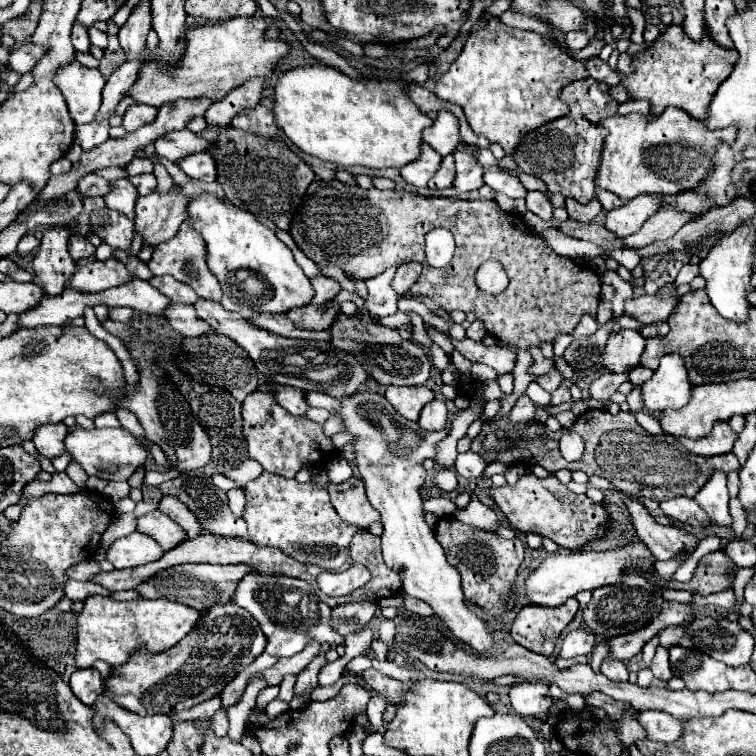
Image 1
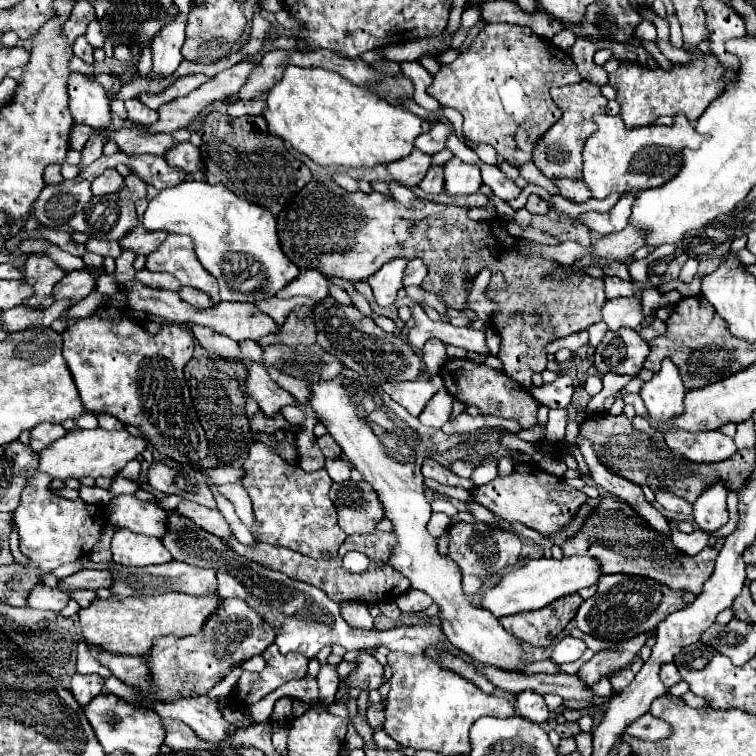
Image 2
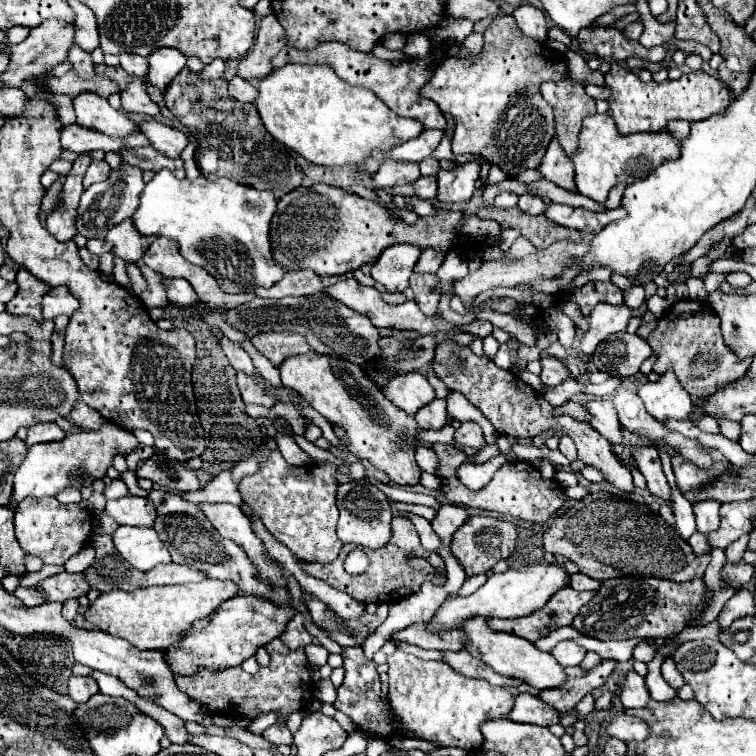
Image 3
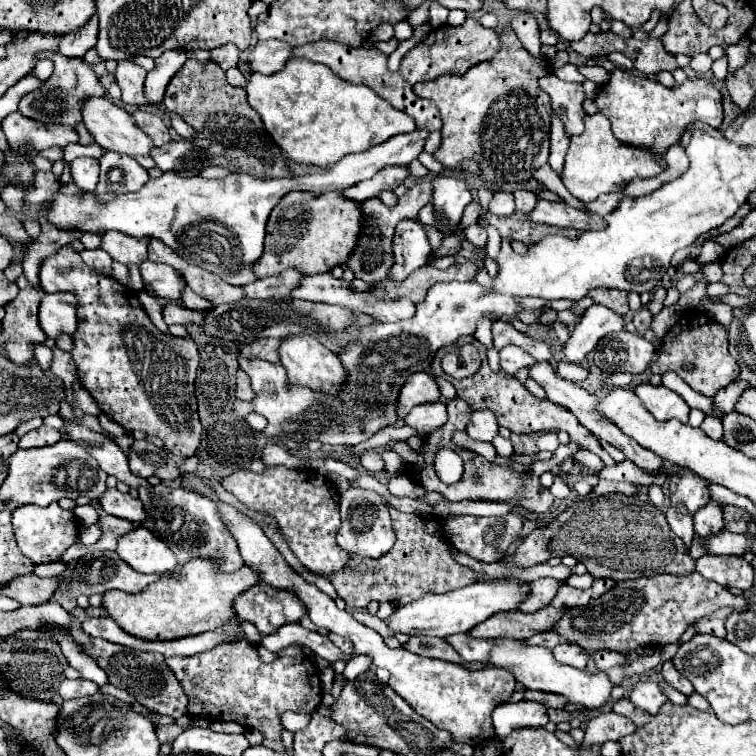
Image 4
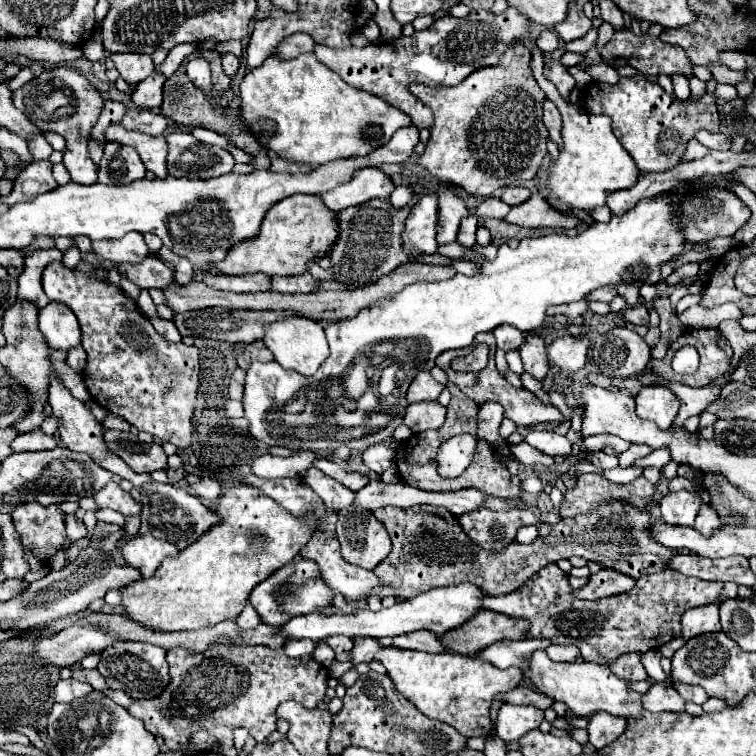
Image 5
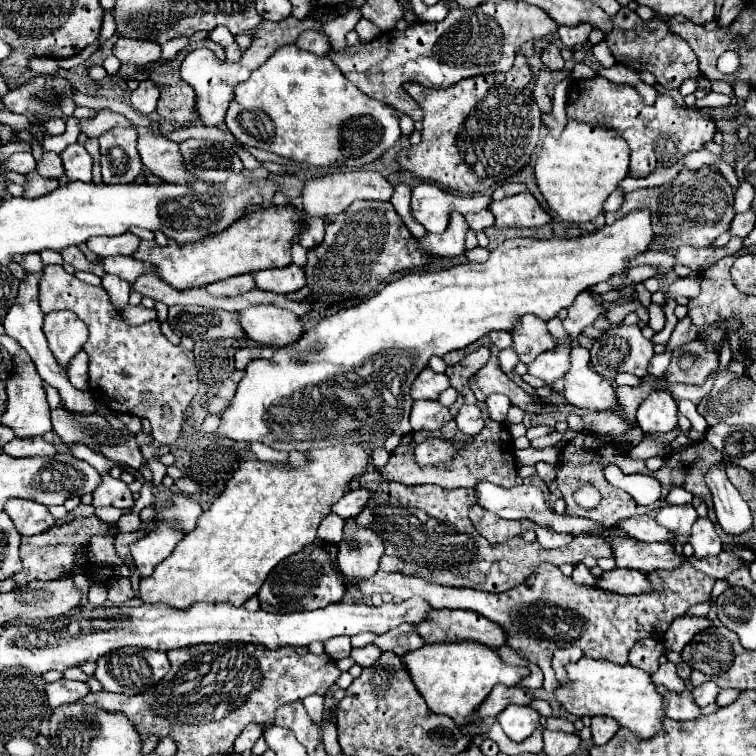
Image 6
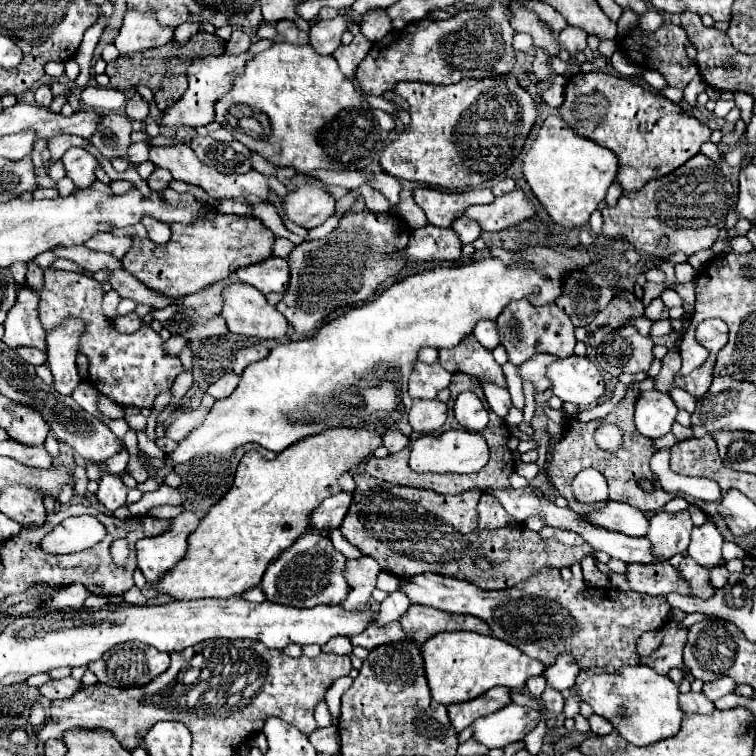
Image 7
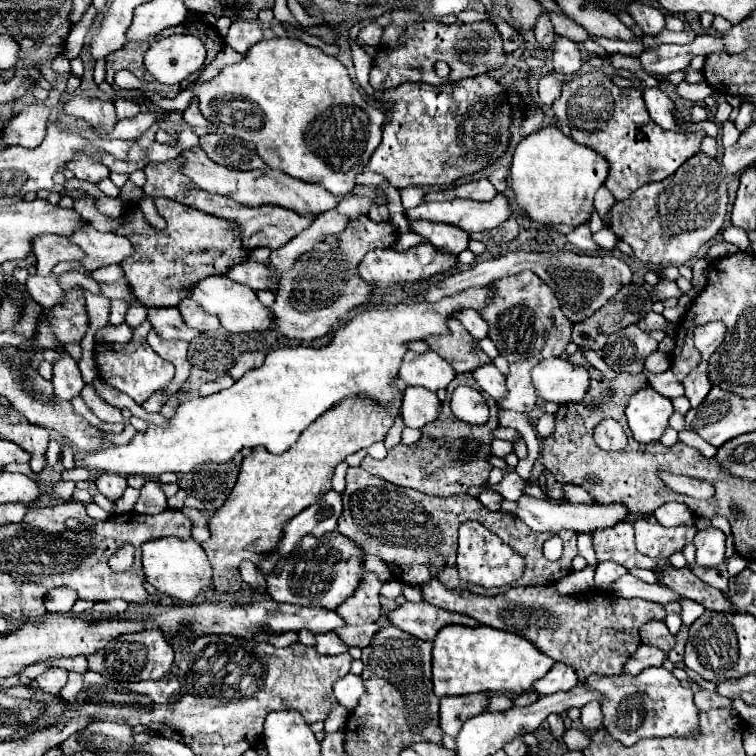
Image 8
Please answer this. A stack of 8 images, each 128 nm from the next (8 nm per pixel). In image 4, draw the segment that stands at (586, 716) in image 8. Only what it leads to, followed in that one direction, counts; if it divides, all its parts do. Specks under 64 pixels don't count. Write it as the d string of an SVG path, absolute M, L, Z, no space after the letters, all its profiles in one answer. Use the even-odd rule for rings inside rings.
M604 712L588 722L581 746L588 747L593 744L604 744L608 740L620 740L634 732L636 732L636 724L630 718L620 716L616 712L608 712L608 714Z

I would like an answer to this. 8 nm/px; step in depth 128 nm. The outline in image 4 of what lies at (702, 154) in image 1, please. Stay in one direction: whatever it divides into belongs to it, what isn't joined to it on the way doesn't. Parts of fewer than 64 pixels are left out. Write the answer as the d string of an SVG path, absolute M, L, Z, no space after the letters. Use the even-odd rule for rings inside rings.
M594 114L586 116L586 130L580 136L572 136L568 154L566 154L566 164L562 172L562 182L568 188L572 196L576 196L582 202L592 202L600 194L608 192L620 192L628 180L634 176L640 178L654 178L666 168L666 160L660 154L650 152L648 148L632 146L632 144L622 144L620 140L614 138L610 120L604 114Z

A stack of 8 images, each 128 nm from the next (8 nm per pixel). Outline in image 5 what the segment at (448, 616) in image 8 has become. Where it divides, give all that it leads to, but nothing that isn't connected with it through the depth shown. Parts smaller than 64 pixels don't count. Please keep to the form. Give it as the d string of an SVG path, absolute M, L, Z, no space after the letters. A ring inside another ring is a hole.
M480 610L464 626L440 636L444 644L456 654L476 654L496 640L522 640L528 632L528 620L510 618L492 610Z

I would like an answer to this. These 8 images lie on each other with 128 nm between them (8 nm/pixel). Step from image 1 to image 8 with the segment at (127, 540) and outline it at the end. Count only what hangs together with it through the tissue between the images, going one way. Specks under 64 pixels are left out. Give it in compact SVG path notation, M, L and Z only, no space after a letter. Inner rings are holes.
M156 538L156 540L144 542L142 544L142 566L144 566L146 580L154 588L182 602L192 602L200 590L208 588L210 578L212 578L208 558L194 538L188 538L188 540Z

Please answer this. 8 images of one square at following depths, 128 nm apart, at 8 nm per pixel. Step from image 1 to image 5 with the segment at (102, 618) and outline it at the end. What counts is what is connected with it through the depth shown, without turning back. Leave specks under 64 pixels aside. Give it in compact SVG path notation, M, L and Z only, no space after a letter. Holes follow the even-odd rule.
M242 482L220 496L216 514L222 518L222 524L210 528L196 544L180 550L178 558L164 560L154 578L122 590L124 614L130 620L160 632L198 630L232 620L244 610L256 584L298 556L314 528L312 516L296 520L280 504Z

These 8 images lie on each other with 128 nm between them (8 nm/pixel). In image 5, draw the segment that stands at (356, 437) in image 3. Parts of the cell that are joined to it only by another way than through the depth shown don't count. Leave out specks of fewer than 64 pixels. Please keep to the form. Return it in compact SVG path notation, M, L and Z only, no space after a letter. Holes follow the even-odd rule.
M302 316L284 318L284 320L278 320L270 326L266 326L264 344L274 352L276 362L280 362L288 370L296 370L302 376L312 376L320 368L320 364L330 356L324 328L318 322L314 322L310 318L302 318Z

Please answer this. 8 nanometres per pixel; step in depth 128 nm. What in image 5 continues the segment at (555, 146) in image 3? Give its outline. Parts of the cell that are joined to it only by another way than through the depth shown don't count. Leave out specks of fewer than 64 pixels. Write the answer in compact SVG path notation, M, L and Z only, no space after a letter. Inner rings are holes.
M550 100L544 102L544 124L550 132L550 140L558 144L558 150L562 150L562 136L560 136L560 130L562 130L562 116L556 108L556 104L552 104Z

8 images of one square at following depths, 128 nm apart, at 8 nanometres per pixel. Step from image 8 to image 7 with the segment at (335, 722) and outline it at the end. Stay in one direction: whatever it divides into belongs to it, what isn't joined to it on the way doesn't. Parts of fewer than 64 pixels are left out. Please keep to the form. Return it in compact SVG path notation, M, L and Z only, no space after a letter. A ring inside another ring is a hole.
M346 676L346 678L336 680L336 682L328 688L328 692L326 692L326 704L328 704L328 708L330 708L332 718L338 718L338 716L340 716L340 696L350 688L350 684L352 684L352 678Z

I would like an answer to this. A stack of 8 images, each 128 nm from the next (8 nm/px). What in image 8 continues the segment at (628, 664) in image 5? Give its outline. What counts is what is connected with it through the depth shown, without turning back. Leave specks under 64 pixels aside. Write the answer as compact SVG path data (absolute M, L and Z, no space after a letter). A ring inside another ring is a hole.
M648 622L640 628L640 636L642 636L642 644L648 644L648 646L656 646L664 652L670 652L676 644L674 636L668 632L666 624L664 622Z

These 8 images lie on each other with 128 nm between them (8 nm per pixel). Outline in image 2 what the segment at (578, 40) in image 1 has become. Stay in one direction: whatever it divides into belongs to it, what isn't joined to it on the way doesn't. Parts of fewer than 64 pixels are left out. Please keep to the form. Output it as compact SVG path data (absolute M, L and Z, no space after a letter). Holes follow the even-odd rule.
M564 28L564 30L560 30L554 38L552 38L552 42L556 44L556 46L560 46L560 48L564 48L564 50L568 50L568 48L572 48L572 44L574 44L574 40L576 40L576 36L574 36L574 32L572 30L568 30L568 28Z

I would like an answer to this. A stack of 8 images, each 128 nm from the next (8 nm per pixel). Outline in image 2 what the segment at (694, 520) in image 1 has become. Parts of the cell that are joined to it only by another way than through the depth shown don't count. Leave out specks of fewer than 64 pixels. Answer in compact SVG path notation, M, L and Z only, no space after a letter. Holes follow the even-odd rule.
M658 490L658 492L656 492L656 502L658 502L664 510L668 510L668 512L692 516L692 504L686 502L684 498L668 492L668 490Z

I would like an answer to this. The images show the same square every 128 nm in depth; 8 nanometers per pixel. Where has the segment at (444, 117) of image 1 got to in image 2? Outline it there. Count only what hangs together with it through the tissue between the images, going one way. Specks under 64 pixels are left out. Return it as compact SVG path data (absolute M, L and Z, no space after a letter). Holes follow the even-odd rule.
M436 122L430 132L420 134L420 136L416 138L416 144L414 144L414 146L416 146L418 150L426 152L426 154L436 154L436 152L440 152L440 150L444 148L444 144L446 144L446 140L448 140L448 136L450 136L452 132L454 132L452 124Z

